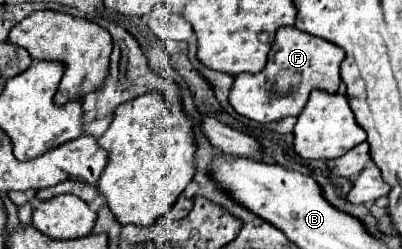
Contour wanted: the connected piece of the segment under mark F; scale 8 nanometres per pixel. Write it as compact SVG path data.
M295 26L279 28L265 68L257 74L239 74L231 86L229 104L237 114L261 124L277 122L285 116L297 116L301 114L311 90L325 90L329 94L337 92L343 58L345 52L327 40L301 32Z

